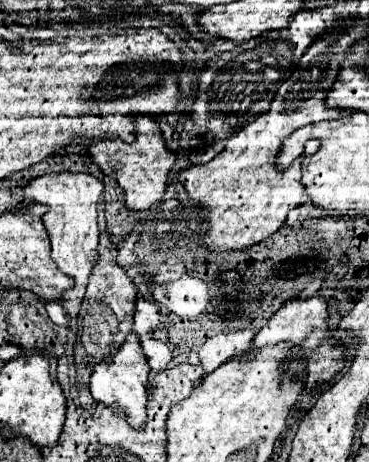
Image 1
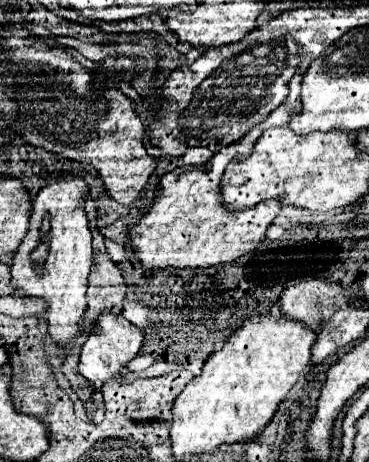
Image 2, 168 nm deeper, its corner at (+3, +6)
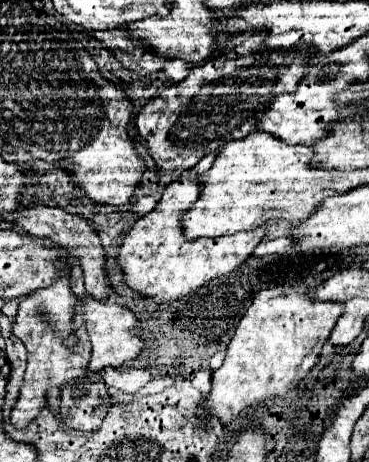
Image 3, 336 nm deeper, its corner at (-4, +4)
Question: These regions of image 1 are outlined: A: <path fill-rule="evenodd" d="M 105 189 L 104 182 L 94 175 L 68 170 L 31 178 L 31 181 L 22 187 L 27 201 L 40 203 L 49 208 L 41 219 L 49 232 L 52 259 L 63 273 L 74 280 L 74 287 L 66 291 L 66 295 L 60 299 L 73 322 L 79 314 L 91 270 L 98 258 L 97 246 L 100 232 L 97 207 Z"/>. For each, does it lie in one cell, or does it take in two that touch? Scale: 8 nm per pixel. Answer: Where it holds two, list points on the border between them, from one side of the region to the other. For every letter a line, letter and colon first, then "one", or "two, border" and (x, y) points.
A: one

